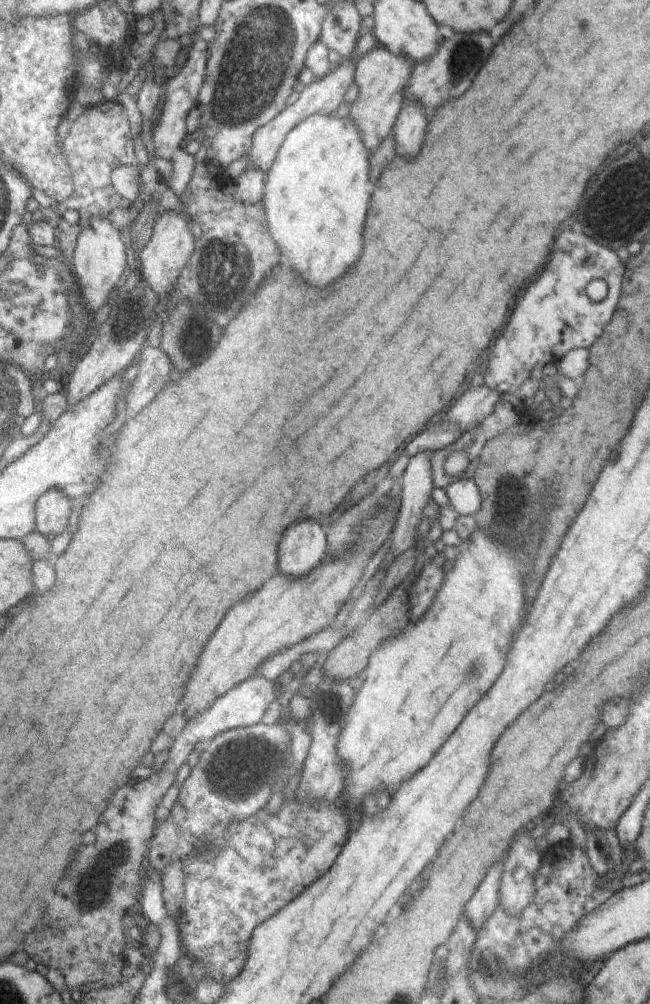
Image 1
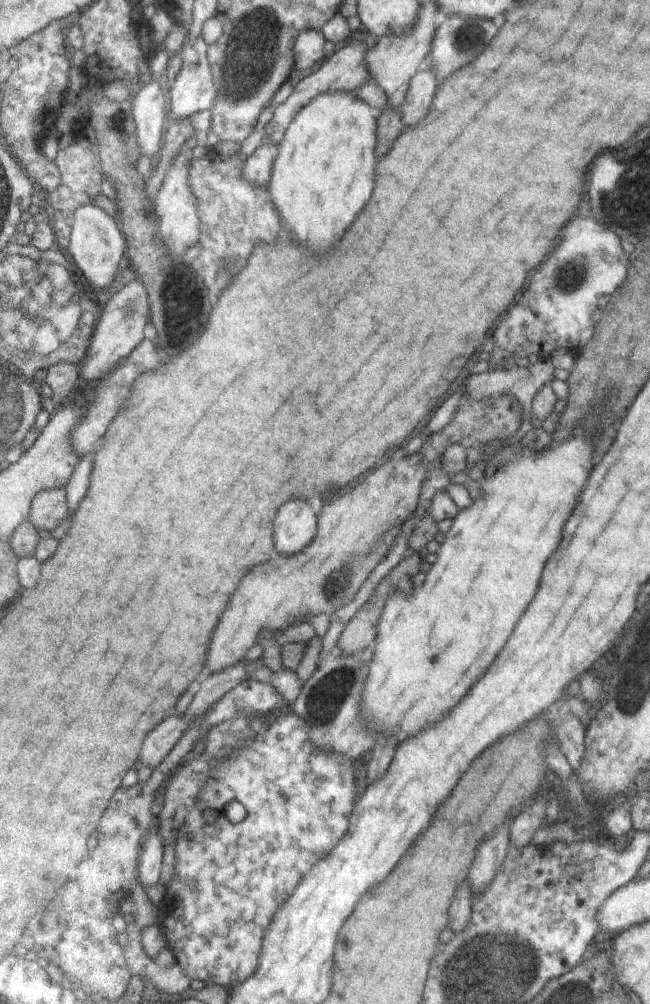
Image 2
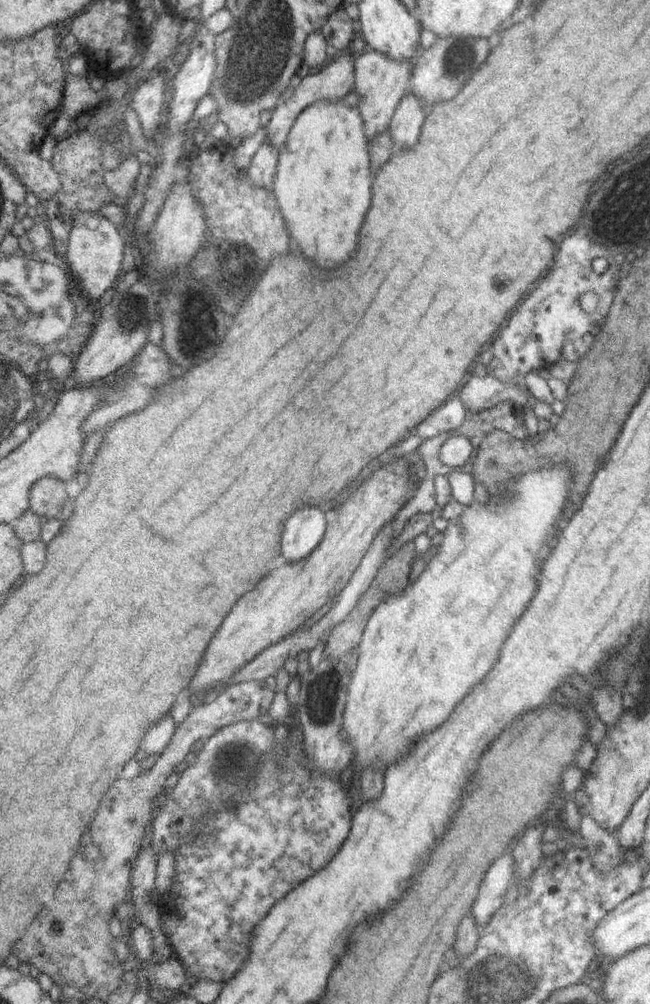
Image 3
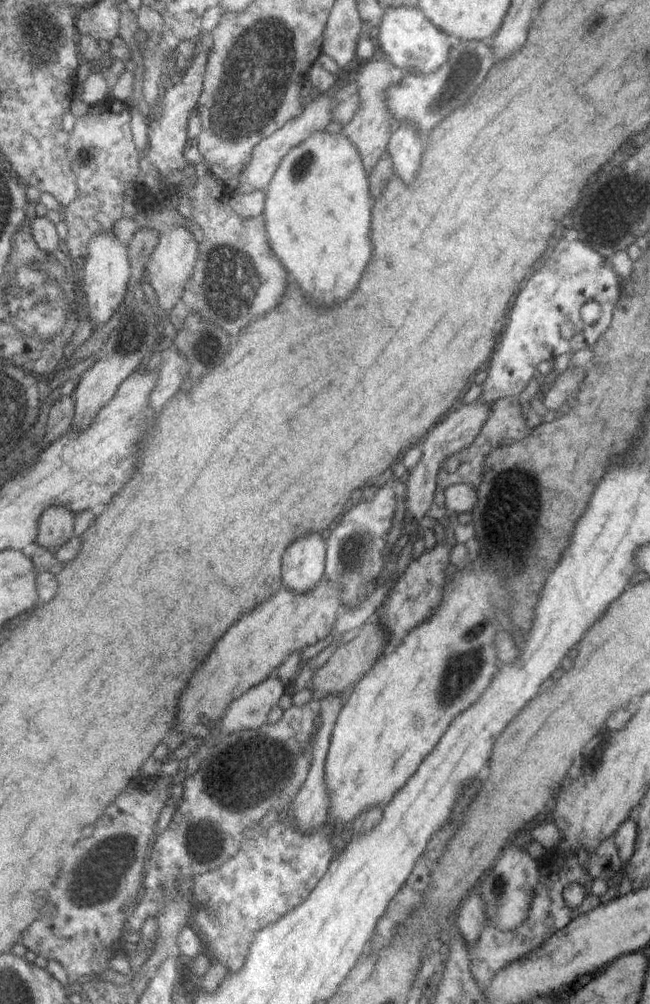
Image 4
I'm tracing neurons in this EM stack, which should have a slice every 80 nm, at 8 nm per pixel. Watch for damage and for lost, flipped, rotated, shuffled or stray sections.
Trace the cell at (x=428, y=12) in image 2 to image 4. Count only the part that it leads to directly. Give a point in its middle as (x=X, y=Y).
(x=369, y=131)

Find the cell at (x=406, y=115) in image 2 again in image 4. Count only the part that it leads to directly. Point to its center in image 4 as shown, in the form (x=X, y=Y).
(x=405, y=148)

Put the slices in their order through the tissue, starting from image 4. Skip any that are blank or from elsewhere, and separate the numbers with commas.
4, 1, 3, 2

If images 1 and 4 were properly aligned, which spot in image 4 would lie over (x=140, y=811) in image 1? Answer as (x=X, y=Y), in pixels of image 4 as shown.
(x=142, y=811)

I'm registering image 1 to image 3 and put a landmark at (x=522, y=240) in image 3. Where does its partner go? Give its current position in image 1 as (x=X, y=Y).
(x=523, y=232)

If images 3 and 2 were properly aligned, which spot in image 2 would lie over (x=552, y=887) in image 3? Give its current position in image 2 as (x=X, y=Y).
(x=547, y=876)

